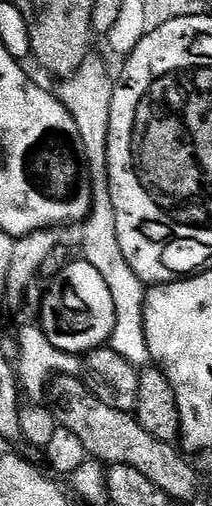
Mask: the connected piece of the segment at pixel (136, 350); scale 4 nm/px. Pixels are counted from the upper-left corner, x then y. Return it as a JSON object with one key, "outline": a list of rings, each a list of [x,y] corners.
{"outline":[[[102,177],[94,179],[94,203],[90,207],[90,214],[84,220],[86,228],[82,231],[82,255],[85,262],[96,269],[100,269],[105,280],[114,290],[114,298],[118,301],[118,323],[114,327],[112,346],[130,363],[143,365],[152,359],[152,348],[144,330],[144,284],[134,274],[129,263],[126,262],[124,253],[117,243],[116,227],[118,212],[114,211],[111,189],[107,180]]]}

